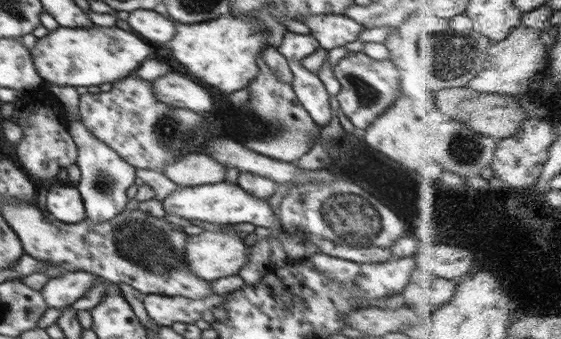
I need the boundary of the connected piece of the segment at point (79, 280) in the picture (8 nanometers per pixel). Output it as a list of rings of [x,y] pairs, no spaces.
[[[66,271],[48,280],[40,292],[50,308],[65,308],[83,298],[98,280],[98,275],[88,271]]]

